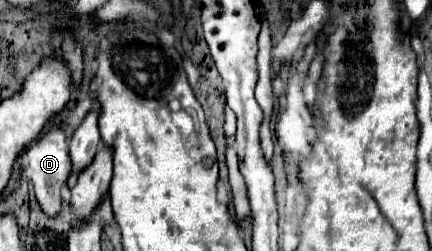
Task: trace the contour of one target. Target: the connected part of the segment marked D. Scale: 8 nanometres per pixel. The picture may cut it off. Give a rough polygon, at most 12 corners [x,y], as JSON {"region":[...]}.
{"region":[[50,129],[26,151],[40,209],[62,211],[72,185],[66,133]]}

